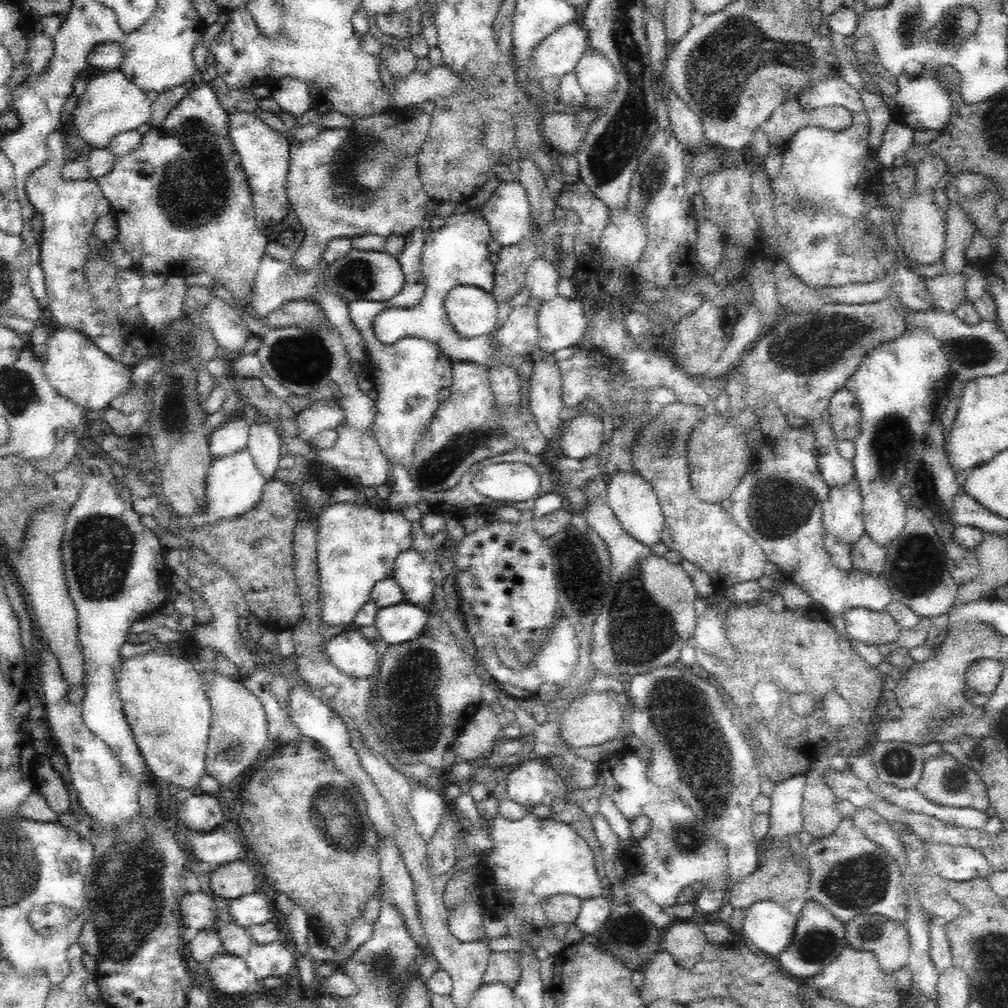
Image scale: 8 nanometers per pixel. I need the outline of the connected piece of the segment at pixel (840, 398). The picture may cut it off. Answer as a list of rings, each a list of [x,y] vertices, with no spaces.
[[[844,388],[832,395],[827,408],[829,421],[838,440],[854,440],[860,430],[861,410],[855,394]]]

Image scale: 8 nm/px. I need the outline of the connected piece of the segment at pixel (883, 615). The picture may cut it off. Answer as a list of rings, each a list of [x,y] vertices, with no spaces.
[[[854,608],[844,613],[842,619],[848,639],[868,645],[889,644],[898,640],[901,634],[901,628],[886,610],[878,612]]]

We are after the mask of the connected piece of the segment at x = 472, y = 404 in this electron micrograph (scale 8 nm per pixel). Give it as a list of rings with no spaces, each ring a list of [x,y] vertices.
[[[451,361],[453,376],[451,379],[450,396],[442,401],[434,415],[434,420],[428,426],[427,431],[419,438],[414,449],[413,461],[409,473],[410,478],[422,489],[431,491],[448,490],[454,488],[466,471],[470,471],[474,465],[504,452],[512,450],[526,450],[530,454],[540,454],[547,451],[547,438],[540,432],[533,414],[527,408],[525,402],[516,406],[499,408],[495,404],[492,387],[490,387],[490,376],[488,365]]]

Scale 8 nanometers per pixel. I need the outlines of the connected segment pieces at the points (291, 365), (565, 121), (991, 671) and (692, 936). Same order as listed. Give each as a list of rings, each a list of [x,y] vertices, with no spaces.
[[[329,323],[320,326],[320,328],[298,328],[291,331],[289,329],[269,329],[262,336],[262,343],[257,350],[263,371],[272,377],[279,387],[286,387],[292,394],[298,396],[308,396],[308,392],[319,389],[327,389],[330,382],[335,382],[338,389],[342,392],[342,398],[337,400],[340,408],[344,409],[347,423],[354,430],[368,430],[373,425],[376,412],[376,405],[367,393],[364,394],[358,387],[358,380],[354,373],[350,371],[350,360],[346,352],[346,346],[343,345],[338,331]]]
[[[551,111],[540,116],[540,127],[550,144],[566,155],[573,155],[588,136],[588,130],[577,120],[578,114]]]
[[[982,658],[974,661],[965,674],[968,688],[975,690],[977,694],[992,696],[1002,676],[1003,663],[990,658]]]
[[[682,922],[667,927],[661,949],[674,956],[678,965],[689,969],[704,957],[707,943],[701,926],[694,922]]]

